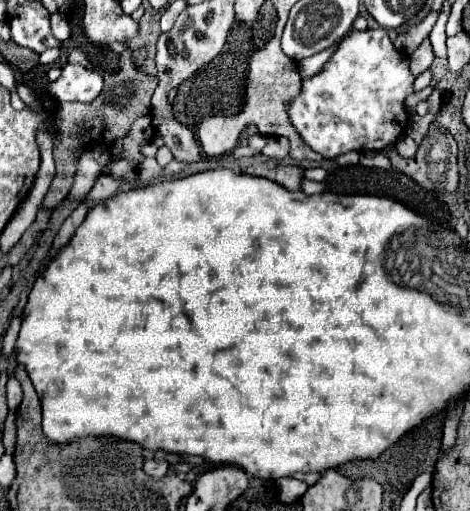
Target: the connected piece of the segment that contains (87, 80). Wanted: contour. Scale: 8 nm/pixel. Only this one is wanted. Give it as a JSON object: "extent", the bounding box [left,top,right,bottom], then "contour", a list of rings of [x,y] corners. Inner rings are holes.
{"extent":[49,65,103,103],"contour":[[[65,65],[61,77],[49,85],[49,95],[55,101],[91,103],[103,89],[103,79],[97,71],[81,65]]]}

